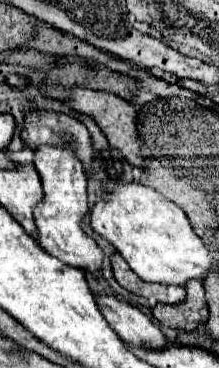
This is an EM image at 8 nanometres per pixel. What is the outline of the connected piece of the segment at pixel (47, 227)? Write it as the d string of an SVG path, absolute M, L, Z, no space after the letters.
M39 146L35 150L35 168L41 176L43 184L43 202L35 208L35 224L39 232L39 246L63 260L69 266L81 268L89 274L101 272L103 250L95 242L95 238L87 236L81 228L81 220L87 214L87 176L83 172L81 162L71 154L71 150L63 146Z

